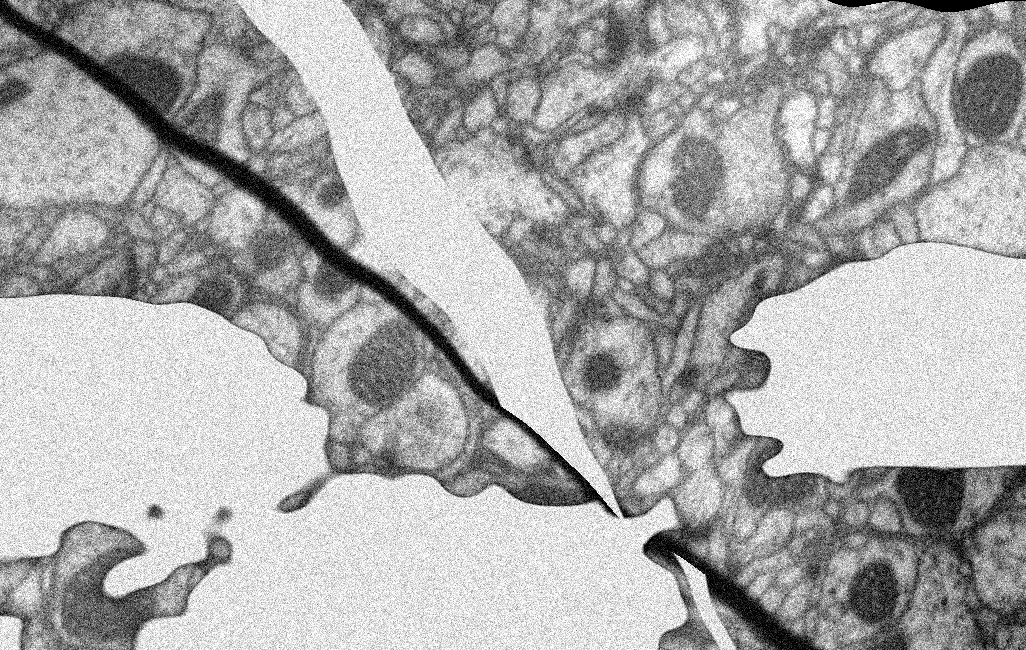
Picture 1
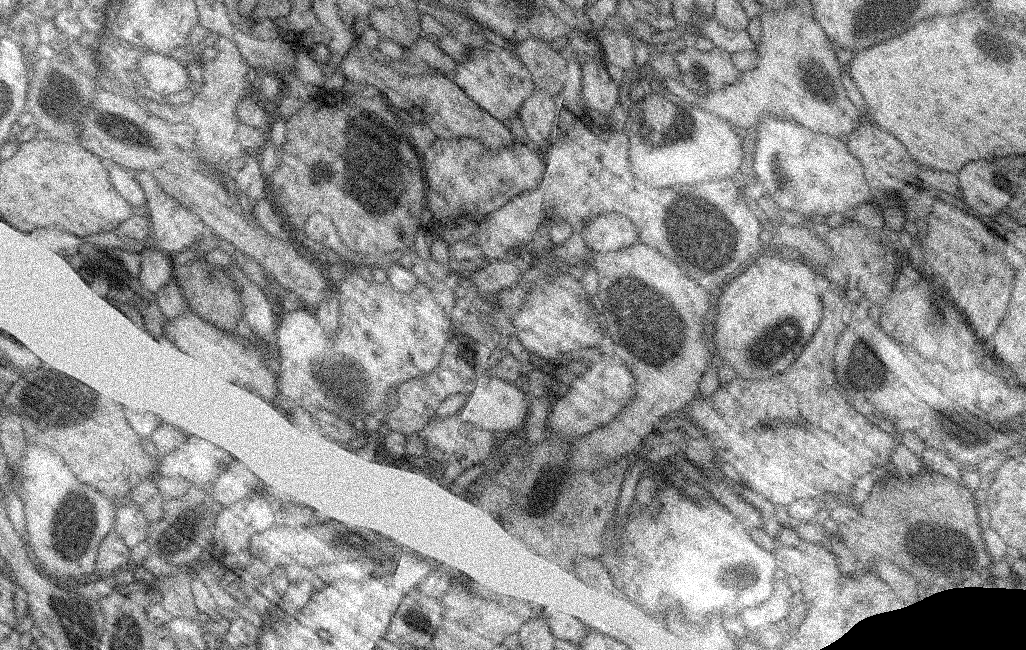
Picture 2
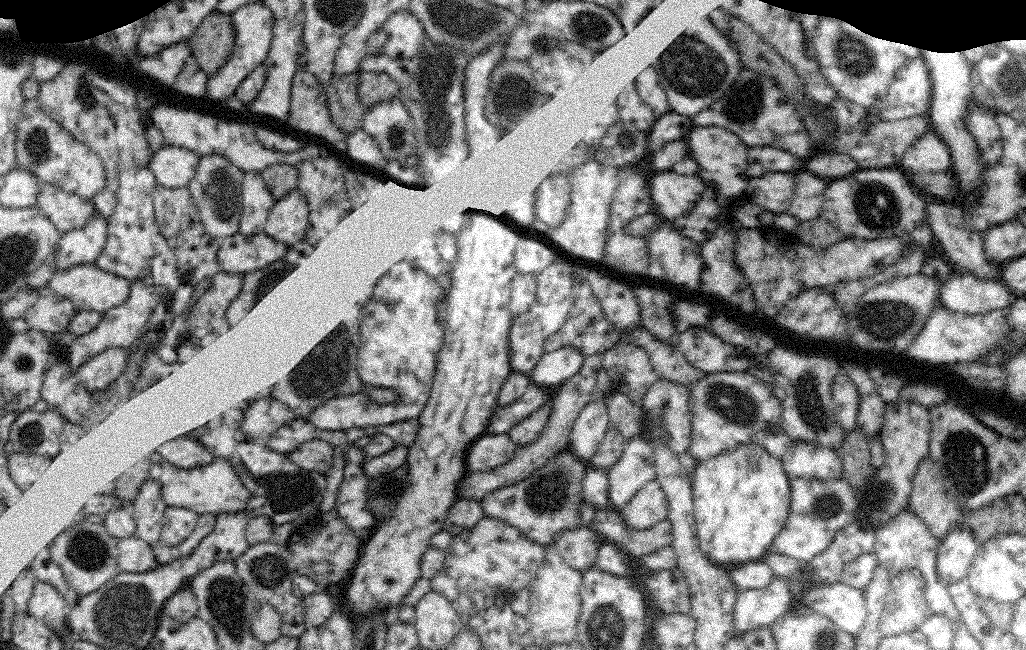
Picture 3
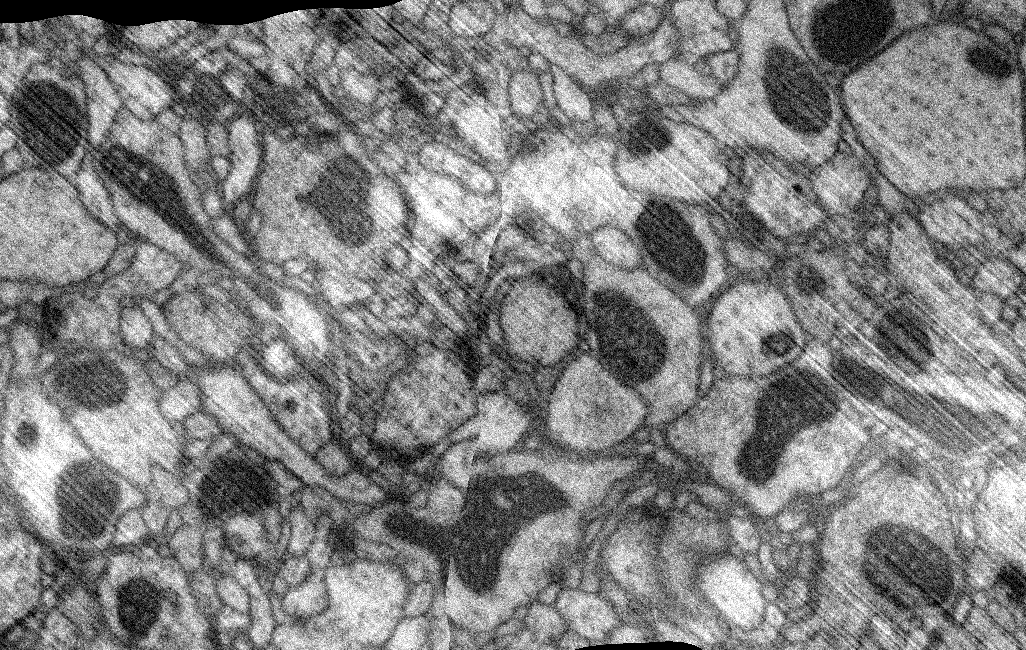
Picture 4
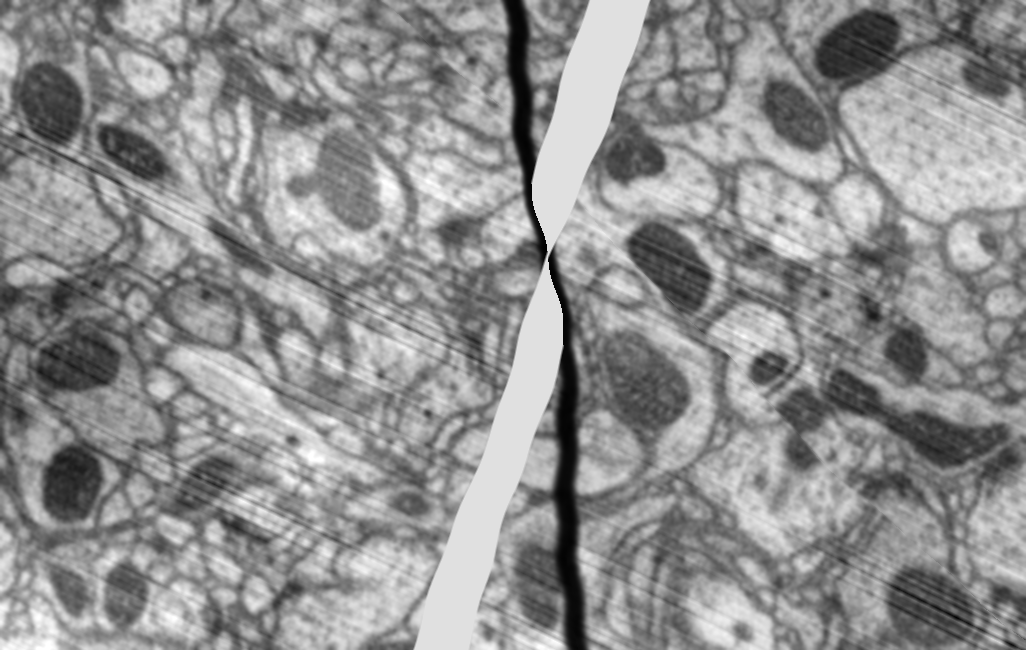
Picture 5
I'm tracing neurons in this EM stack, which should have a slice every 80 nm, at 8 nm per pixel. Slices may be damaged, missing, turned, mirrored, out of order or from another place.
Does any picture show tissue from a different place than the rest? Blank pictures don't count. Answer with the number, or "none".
3

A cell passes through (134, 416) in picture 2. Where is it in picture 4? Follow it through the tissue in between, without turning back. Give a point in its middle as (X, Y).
(185, 399)

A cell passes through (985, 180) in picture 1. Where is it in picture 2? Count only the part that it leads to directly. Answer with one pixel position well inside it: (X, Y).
(56, 184)

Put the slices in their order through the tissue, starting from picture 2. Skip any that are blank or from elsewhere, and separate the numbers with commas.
2, 5, 4, 1

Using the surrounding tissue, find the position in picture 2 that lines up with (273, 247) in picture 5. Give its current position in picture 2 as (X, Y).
(284, 229)

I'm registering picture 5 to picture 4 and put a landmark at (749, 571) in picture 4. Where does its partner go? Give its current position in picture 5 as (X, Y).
(762, 613)

